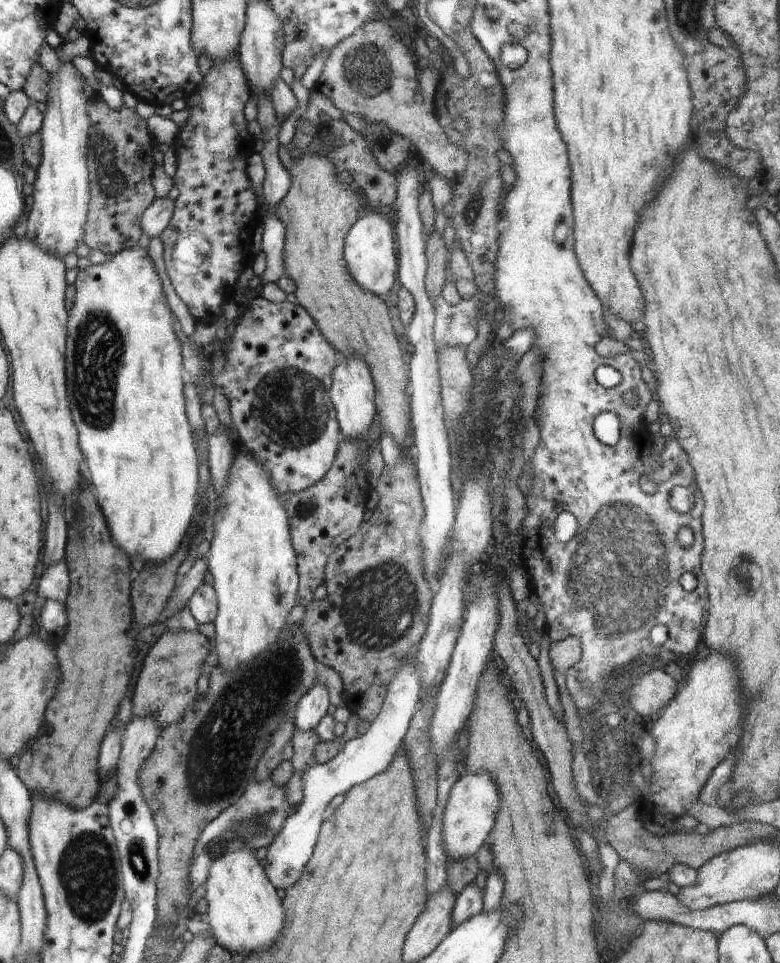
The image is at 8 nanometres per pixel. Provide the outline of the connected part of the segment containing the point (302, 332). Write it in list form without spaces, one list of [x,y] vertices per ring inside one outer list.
[[[255,295],[240,315],[231,343],[225,346],[226,364],[220,374],[213,376],[212,387],[228,398],[232,422],[245,452],[252,454],[271,474],[276,492],[296,494],[326,476],[341,443],[336,410],[329,399],[337,352],[326,342],[314,318],[300,304],[274,303]]]

